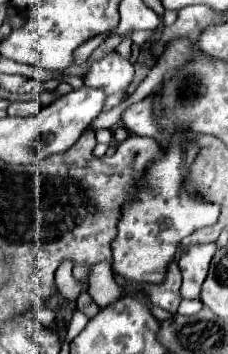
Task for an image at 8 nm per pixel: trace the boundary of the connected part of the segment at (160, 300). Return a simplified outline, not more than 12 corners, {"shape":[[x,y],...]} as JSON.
{"shape":[[170,263],[166,283],[146,287],[152,305],[176,313],[182,301],[182,275]]}

